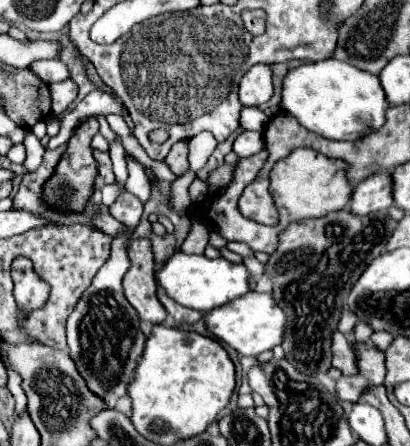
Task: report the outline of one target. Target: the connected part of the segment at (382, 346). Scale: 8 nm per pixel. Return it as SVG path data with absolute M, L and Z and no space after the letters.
M374 332L374 334L372 334L372 344L374 344L380 352L386 352L386 350L390 348L392 340L394 340L394 336L392 336L390 332Z

